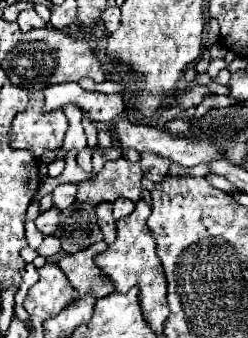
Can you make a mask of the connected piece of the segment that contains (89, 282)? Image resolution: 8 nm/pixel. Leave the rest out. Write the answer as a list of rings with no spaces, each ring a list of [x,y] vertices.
[[[106,242],[92,244],[90,248],[82,250],[78,254],[66,254],[58,260],[60,270],[66,274],[68,282],[80,296],[92,294],[94,298],[98,299],[108,296],[114,290],[110,280],[94,264],[94,256],[98,254],[98,250],[106,250]]]

